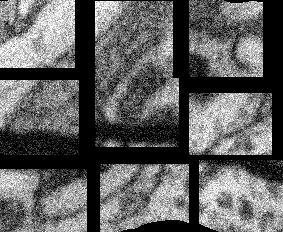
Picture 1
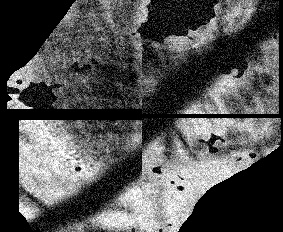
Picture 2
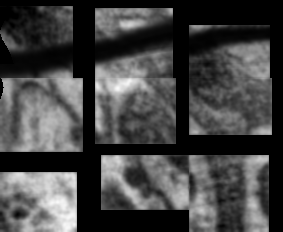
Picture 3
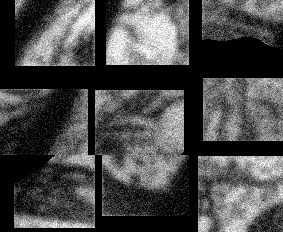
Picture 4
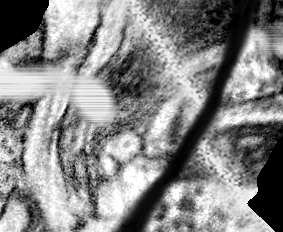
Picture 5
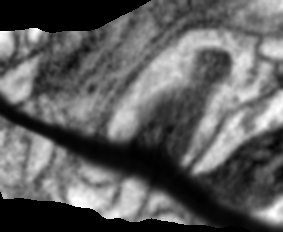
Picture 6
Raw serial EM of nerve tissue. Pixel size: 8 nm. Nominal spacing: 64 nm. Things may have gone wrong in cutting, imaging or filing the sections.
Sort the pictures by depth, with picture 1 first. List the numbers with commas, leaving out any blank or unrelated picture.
1, 6, 4, 5, 2, 3

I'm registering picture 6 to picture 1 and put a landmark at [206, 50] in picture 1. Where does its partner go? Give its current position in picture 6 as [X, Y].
[222, 46]

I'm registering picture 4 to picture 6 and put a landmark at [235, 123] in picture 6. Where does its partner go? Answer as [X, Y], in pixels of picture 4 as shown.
[269, 174]

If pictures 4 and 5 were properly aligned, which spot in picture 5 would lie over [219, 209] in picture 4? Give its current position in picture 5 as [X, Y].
[267, 65]

